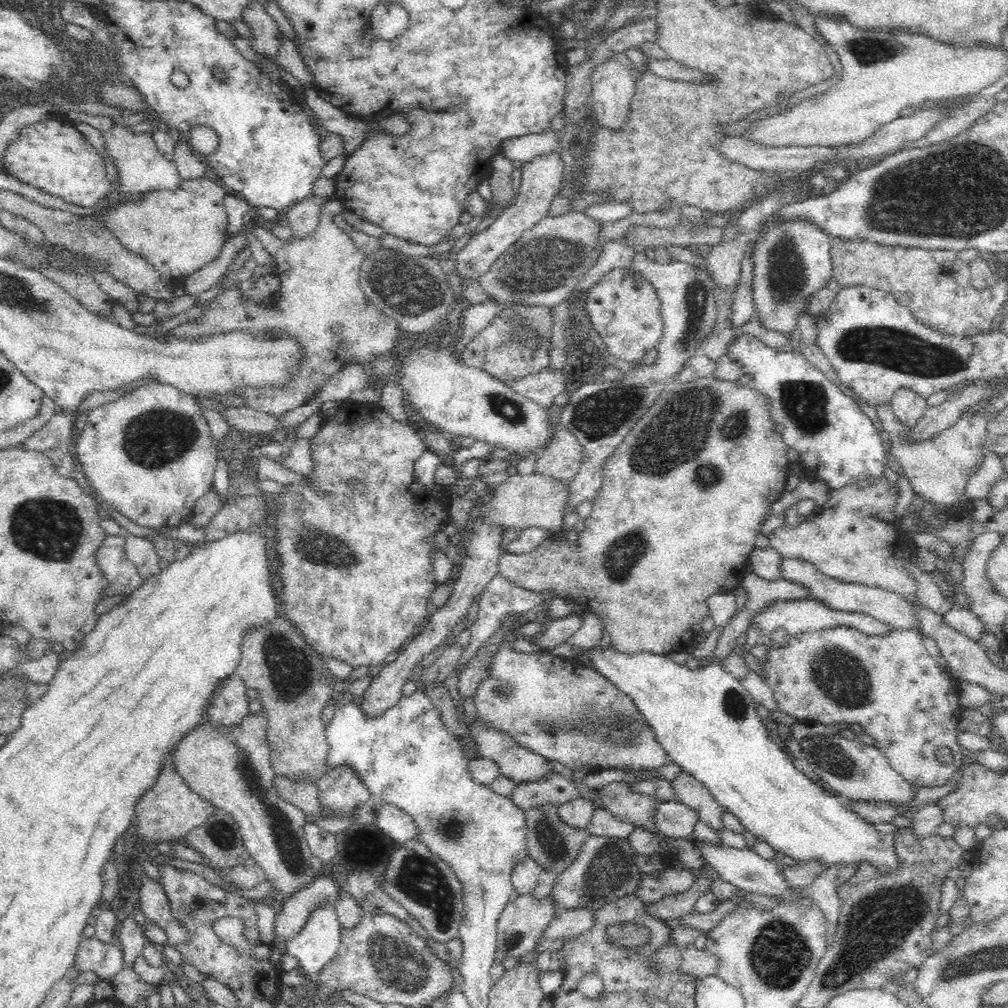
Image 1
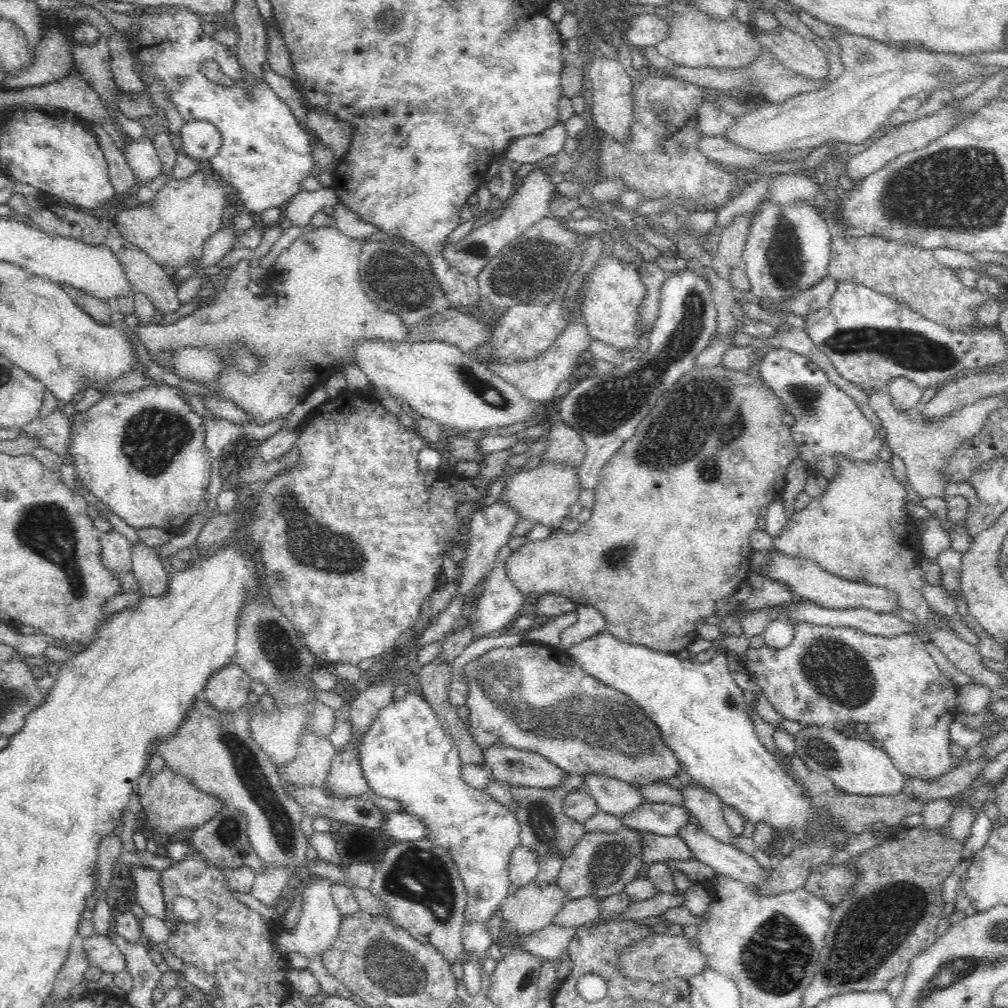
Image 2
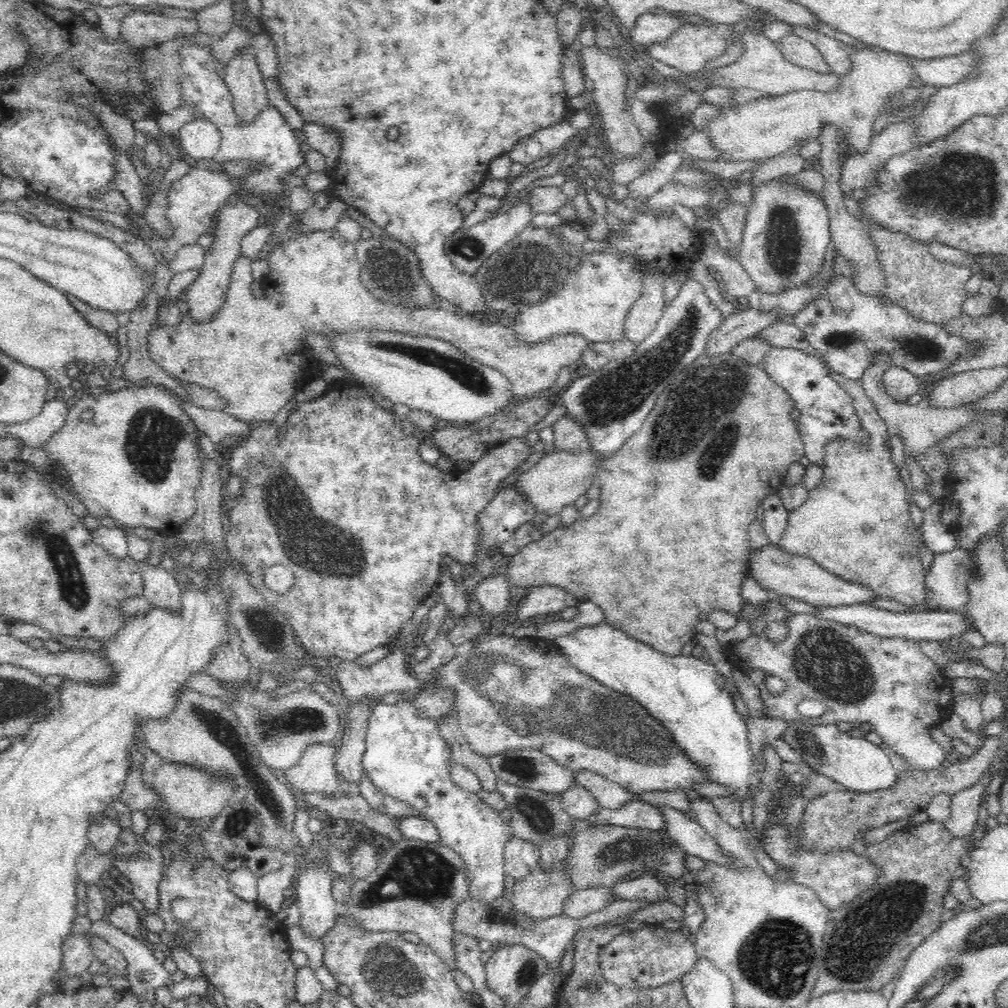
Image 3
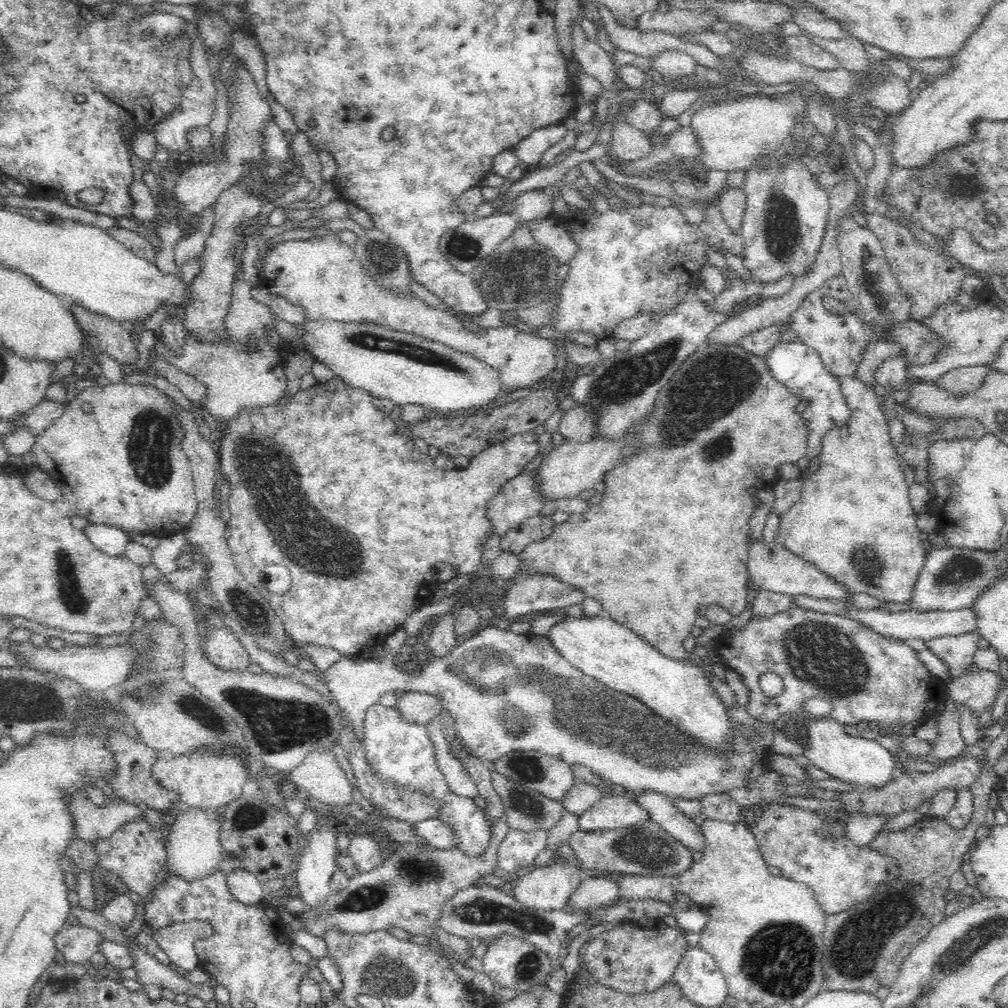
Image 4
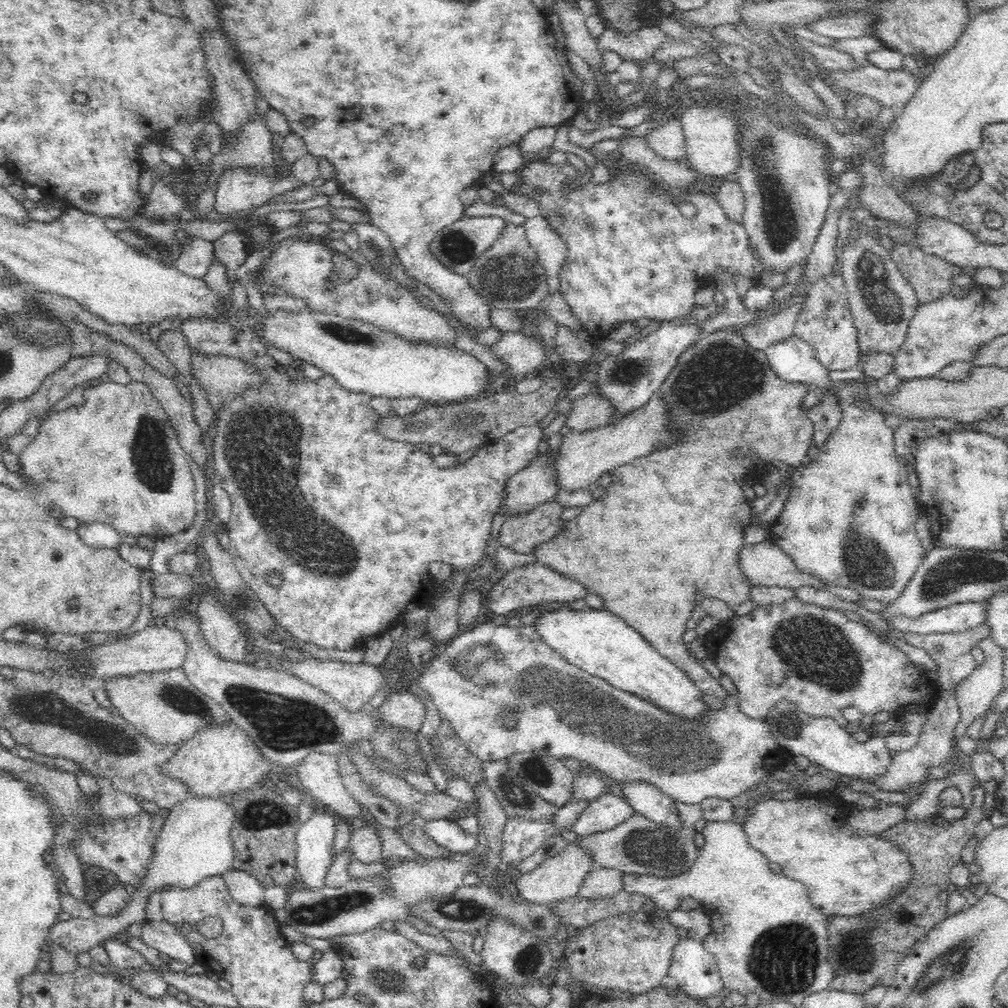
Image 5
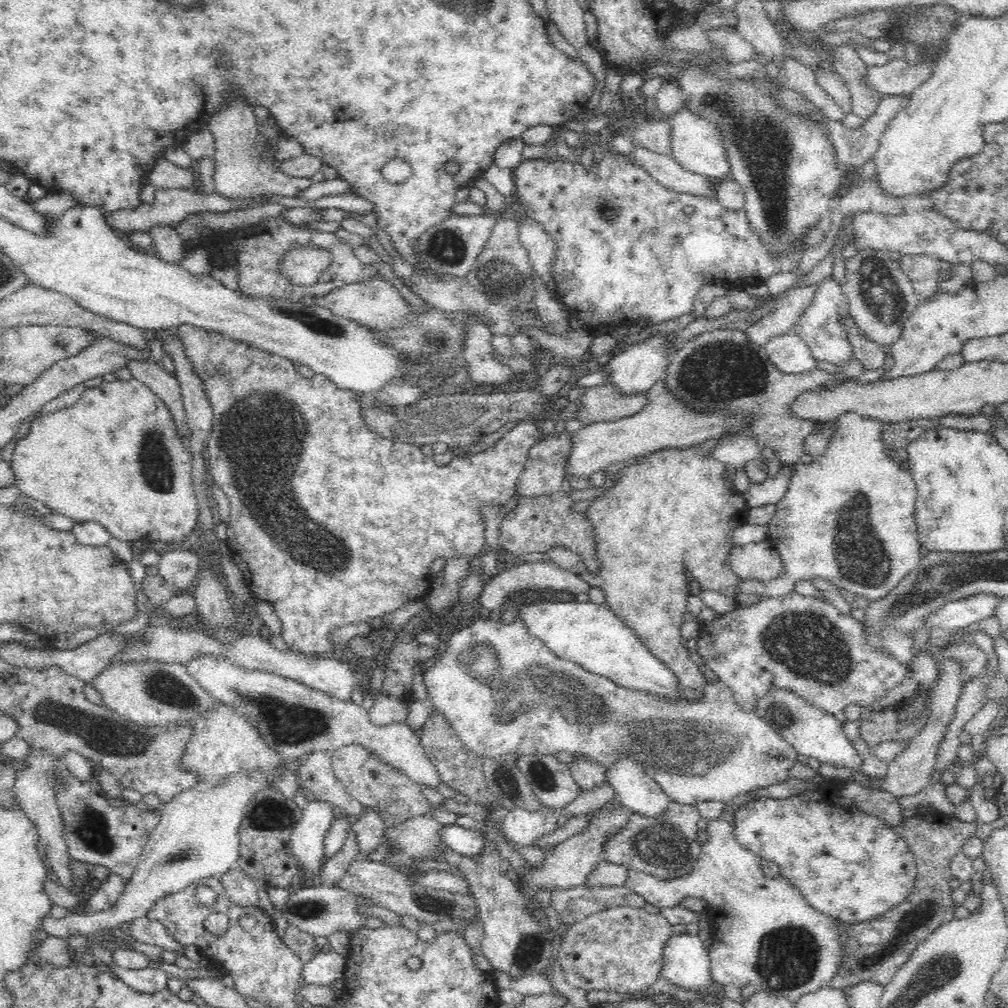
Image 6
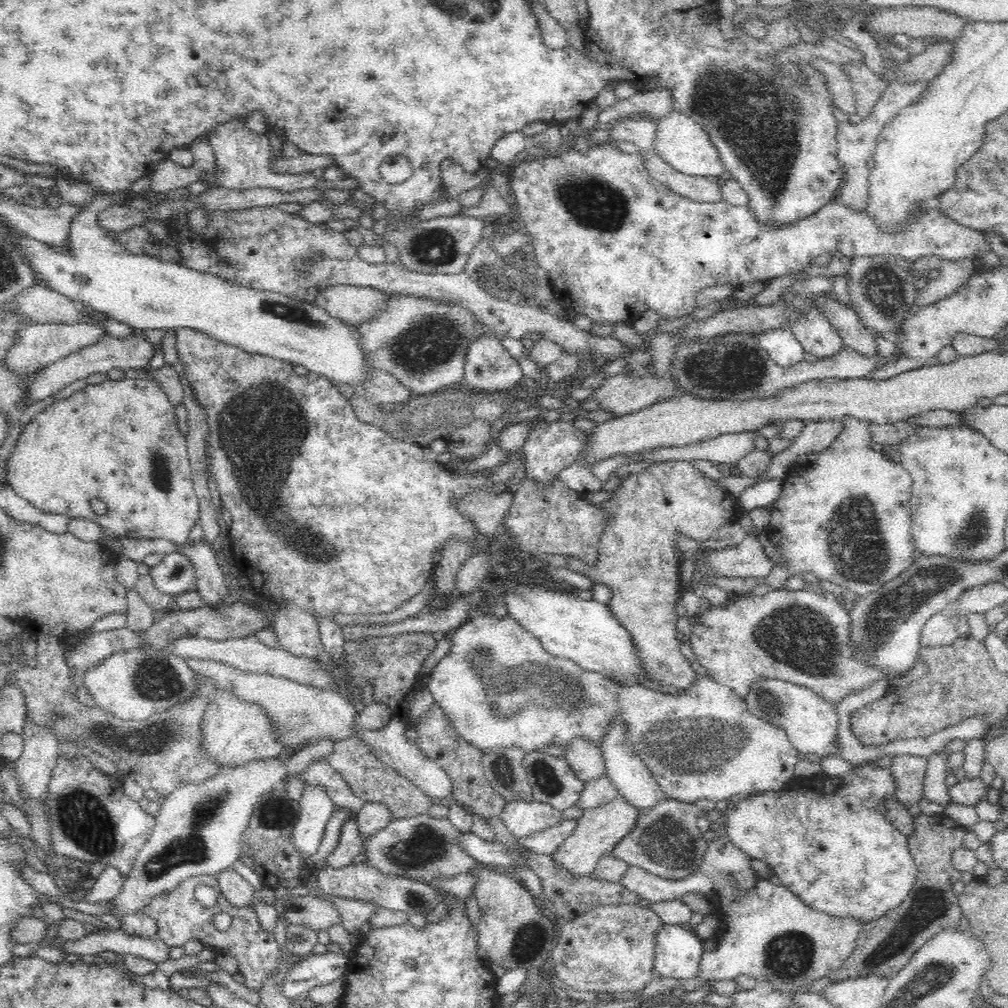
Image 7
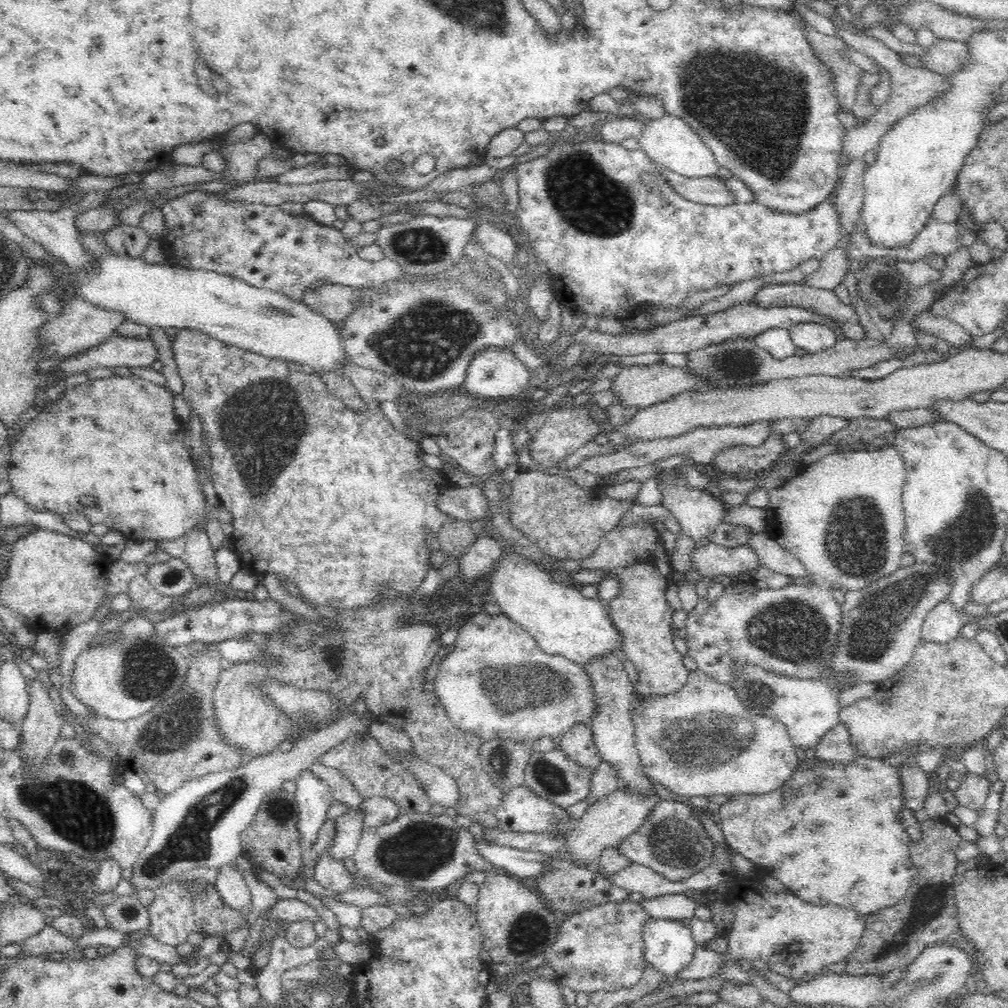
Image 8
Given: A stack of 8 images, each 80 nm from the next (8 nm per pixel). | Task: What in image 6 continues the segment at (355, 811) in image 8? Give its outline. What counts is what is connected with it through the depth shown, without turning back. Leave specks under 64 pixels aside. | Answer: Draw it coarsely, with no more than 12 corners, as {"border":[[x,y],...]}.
{"border":[[350,828],[342,848],[322,866],[320,882],[342,884],[360,857]]}

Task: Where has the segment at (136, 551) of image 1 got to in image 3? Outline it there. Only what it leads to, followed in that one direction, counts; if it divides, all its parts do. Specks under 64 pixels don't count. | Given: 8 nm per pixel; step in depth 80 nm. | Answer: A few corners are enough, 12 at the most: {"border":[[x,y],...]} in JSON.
{"border":[[138,561],[143,596],[180,614],[182,590],[174,576]]}

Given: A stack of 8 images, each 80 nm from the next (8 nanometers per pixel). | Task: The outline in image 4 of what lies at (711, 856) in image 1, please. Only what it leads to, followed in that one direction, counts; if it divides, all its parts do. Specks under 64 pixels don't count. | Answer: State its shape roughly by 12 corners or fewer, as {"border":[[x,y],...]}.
{"border":[[651,790],[636,795],[652,822],[694,852],[704,852],[701,827]]}

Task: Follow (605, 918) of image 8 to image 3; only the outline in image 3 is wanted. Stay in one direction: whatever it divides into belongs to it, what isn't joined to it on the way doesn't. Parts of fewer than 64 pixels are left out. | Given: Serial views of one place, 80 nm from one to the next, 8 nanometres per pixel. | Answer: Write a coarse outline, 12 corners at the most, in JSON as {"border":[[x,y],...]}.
{"border":[[680,930],[614,936],[602,975],[628,988],[680,980],[698,960]]}

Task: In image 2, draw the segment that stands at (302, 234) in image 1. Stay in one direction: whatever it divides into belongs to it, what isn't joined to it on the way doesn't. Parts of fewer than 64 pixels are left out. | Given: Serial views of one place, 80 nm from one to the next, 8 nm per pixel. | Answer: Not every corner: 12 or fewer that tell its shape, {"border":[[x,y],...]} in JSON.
{"border":[[331,188],[303,191],[283,207],[283,217],[306,228],[318,210],[334,206]]}

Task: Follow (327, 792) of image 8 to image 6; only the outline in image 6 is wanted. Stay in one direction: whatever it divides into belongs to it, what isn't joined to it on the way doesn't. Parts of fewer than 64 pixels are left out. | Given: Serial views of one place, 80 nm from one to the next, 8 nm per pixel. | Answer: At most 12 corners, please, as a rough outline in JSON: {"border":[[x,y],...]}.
{"border":[[309,796],[291,834],[307,883],[321,875],[337,811]]}

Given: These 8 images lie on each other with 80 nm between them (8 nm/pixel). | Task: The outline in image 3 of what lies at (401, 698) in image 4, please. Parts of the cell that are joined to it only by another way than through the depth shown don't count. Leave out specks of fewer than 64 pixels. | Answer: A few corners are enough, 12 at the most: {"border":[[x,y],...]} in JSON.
{"border":[[452,687],[411,696],[420,715],[437,721],[454,710]]}

